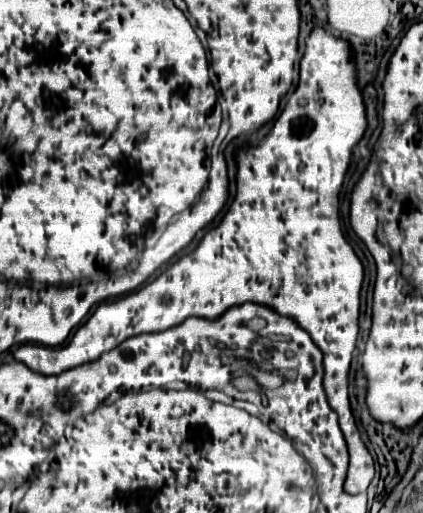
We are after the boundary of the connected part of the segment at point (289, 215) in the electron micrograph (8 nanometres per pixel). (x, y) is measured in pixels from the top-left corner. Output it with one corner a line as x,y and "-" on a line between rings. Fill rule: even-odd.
316,26
308,40
300,62
300,80
296,90
290,94
284,110
278,114
270,132
258,138
252,146
236,150
236,196
220,220
218,226
210,228
194,252
182,256
170,264
156,280
144,284
142,288
112,300
102,302
96,312
76,330
66,346
46,348
38,344
24,344
16,350
16,360
24,362
40,374
60,374
70,368
98,360
104,352
114,350
124,340
138,334
156,334
182,324
186,318
206,318
216,320
226,310
254,302
272,308
280,316
292,318
302,330
306,330
312,342
324,354
324,390
328,404
338,414
340,430
346,438
350,452
348,478
344,490
348,494
366,492
374,478
374,460
362,442
356,428
354,414
348,398
348,372
352,362
352,352
358,340
358,318
360,318
360,288
364,280
364,268
354,248
344,236
340,224
340,190
344,184
344,174
348,172
354,146
362,140
368,128
366,106
362,92
358,88
358,72
354,64
354,52
348,40
336,38
322,26

